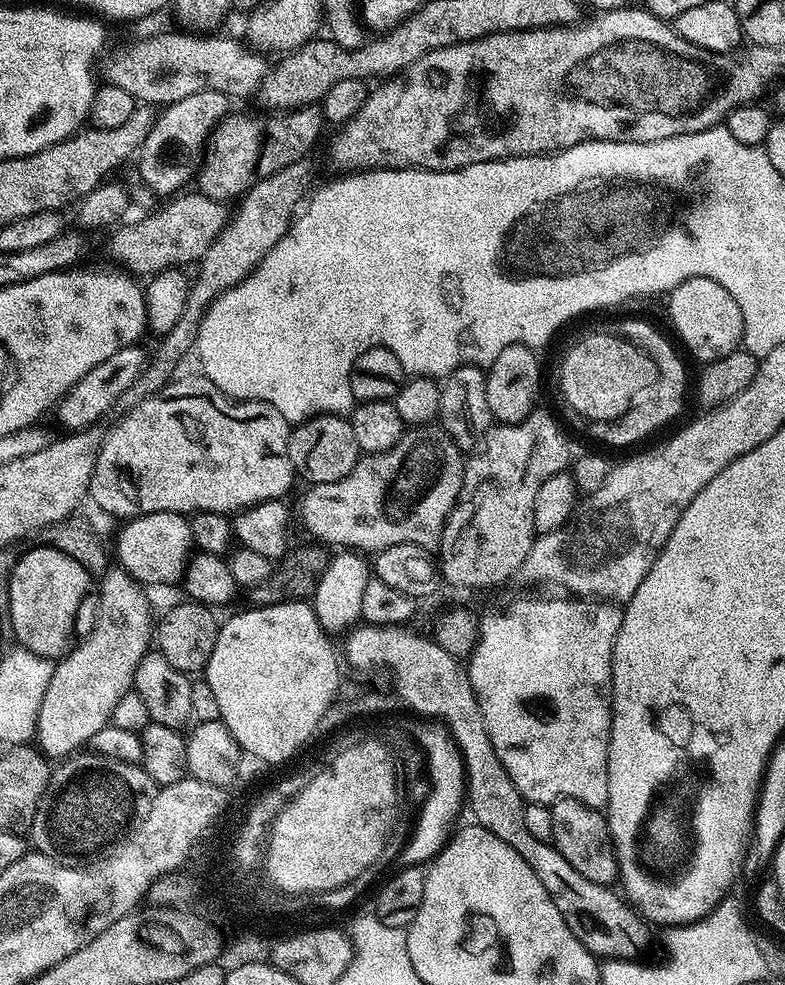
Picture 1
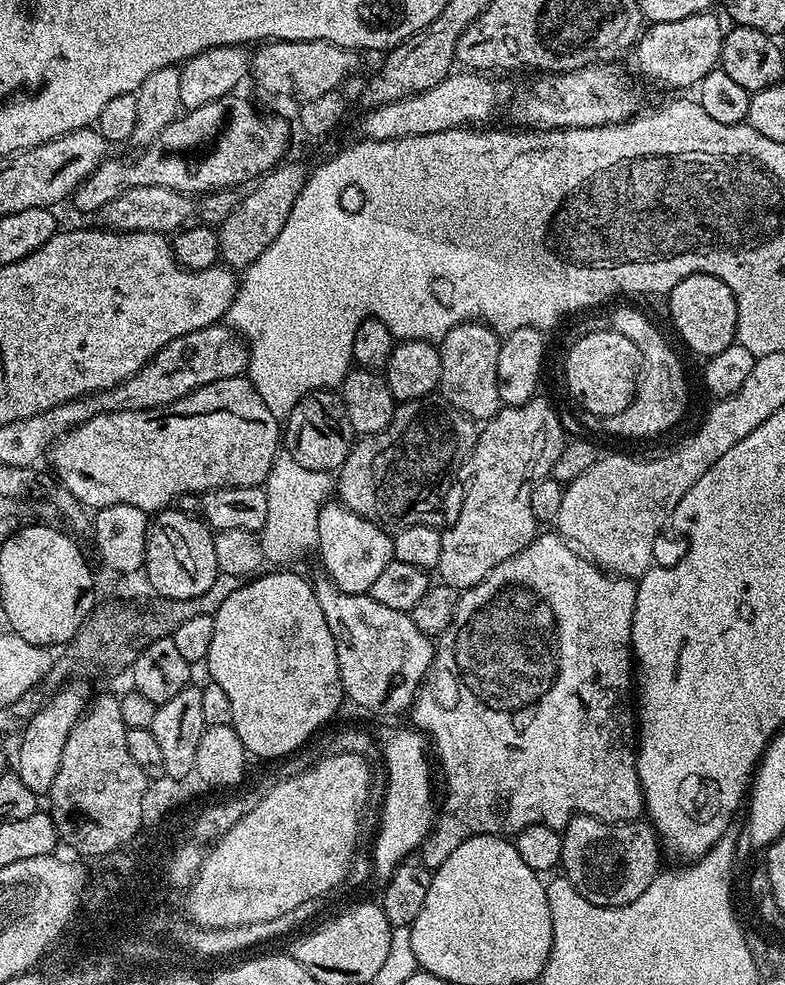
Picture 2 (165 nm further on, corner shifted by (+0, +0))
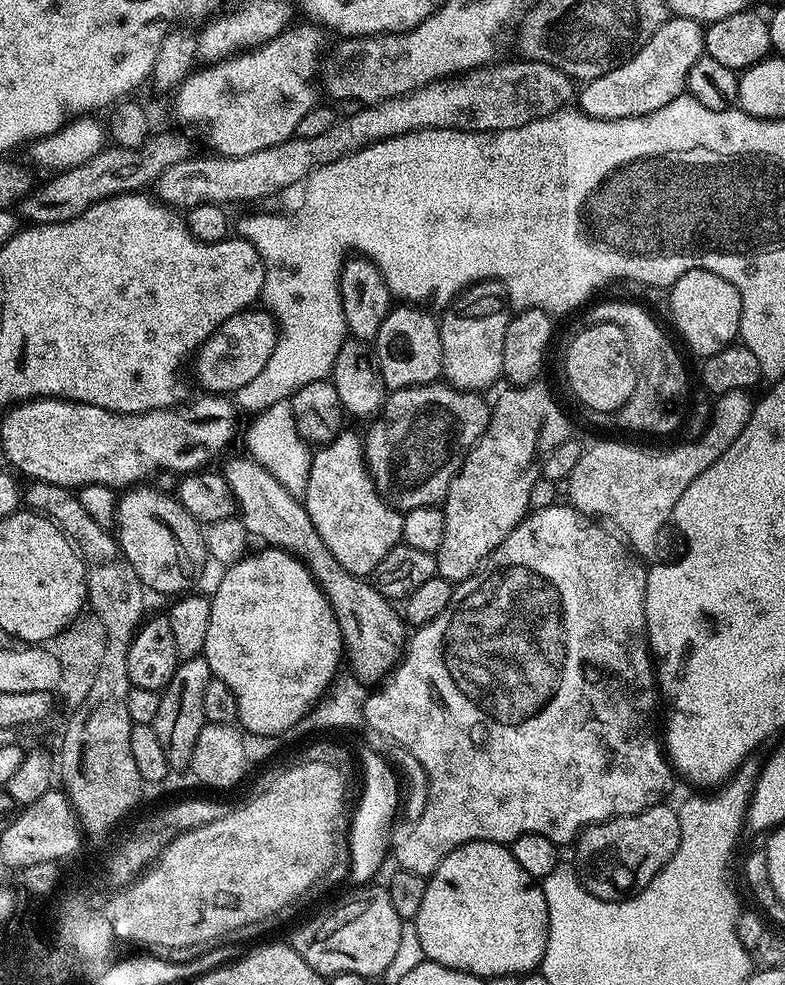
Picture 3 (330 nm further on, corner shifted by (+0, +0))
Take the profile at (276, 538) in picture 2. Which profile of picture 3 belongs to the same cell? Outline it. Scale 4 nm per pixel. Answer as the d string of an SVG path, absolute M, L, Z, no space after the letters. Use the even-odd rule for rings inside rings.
M288 400L274 402L274 406L255 413L251 420L252 425L248 428L247 455L270 474L274 474L274 478L278 478L278 482L282 482L282 486L286 486L286 490L290 490L292 496L303 497L306 486L310 482L313 449L309 441L300 433L291 403Z

